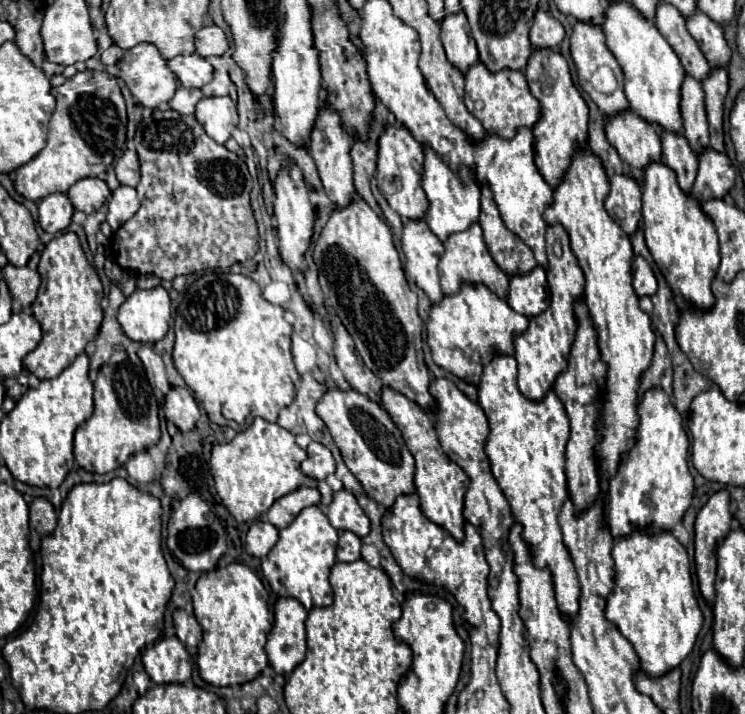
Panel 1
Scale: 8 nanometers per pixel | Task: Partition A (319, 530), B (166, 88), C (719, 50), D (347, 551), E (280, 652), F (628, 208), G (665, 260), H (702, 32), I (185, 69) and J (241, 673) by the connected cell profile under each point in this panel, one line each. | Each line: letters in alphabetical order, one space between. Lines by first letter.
A
B
C H
D
E
F
G
I
J

